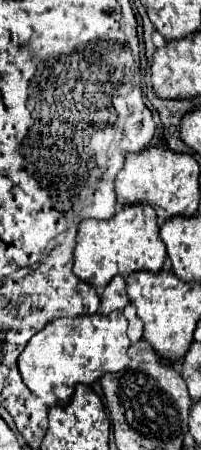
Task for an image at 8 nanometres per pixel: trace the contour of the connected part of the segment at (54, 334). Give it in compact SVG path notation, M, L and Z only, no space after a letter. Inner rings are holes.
M123 313L83 315L75 319L53 319L35 333L17 359L23 383L47 407L67 405L75 393L75 385L91 385L105 373L117 373L127 367L129 355L127 319Z

